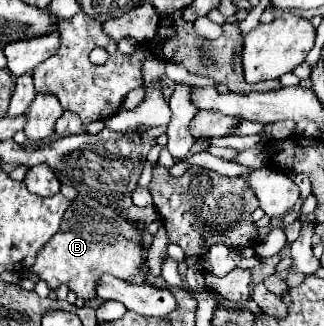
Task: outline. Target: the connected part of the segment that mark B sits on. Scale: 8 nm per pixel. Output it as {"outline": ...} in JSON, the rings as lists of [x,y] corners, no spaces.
{"outline":[[[78,195],[66,209],[60,231],[38,251],[32,271],[44,279],[50,289],[66,283],[78,297],[92,299],[100,275],[112,273],[118,279],[132,279],[142,269],[146,255],[138,239],[138,231],[134,231],[114,207],[102,207],[102,203],[90,199],[90,195]]]}

